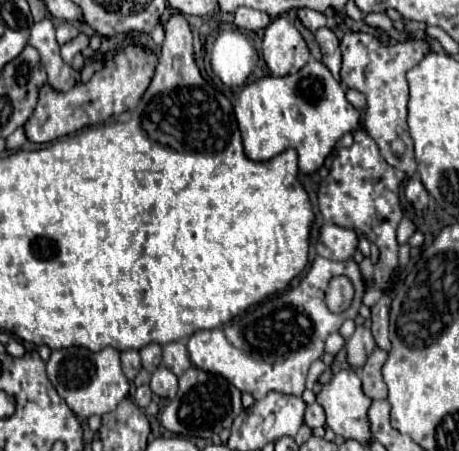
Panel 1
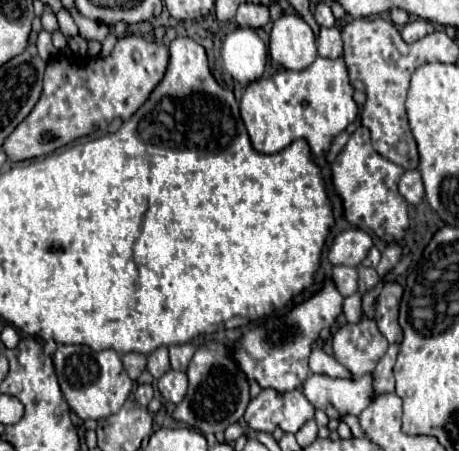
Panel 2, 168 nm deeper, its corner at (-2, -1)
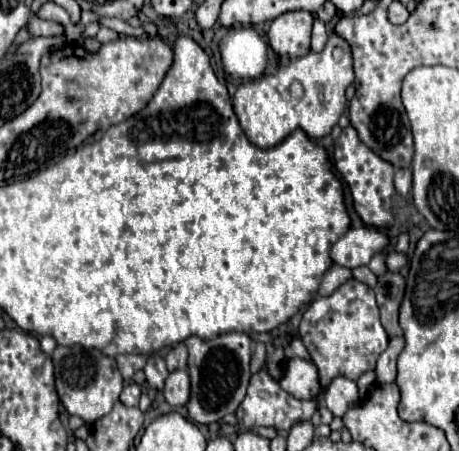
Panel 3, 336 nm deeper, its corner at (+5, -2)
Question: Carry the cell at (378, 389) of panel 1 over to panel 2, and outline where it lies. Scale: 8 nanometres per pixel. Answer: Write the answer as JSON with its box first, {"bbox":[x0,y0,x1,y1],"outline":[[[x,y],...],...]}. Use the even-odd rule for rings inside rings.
{"bbox":[374,344,400,394],"outline":[[[392,344],[388,348],[388,352],[384,354],[384,358],[378,362],[376,370],[374,370],[374,392],[376,394],[384,394],[384,392],[394,392],[394,362],[396,356],[400,352],[400,344]]]}

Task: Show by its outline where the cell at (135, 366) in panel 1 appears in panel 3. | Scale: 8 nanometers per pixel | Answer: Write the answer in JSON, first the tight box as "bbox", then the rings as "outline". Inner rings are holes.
{"bbox":[115,355,147,381],"outline":[[[117,355],[115,361],[117,361],[117,367],[119,367],[123,379],[129,381],[139,369],[145,367],[147,355]]]}

